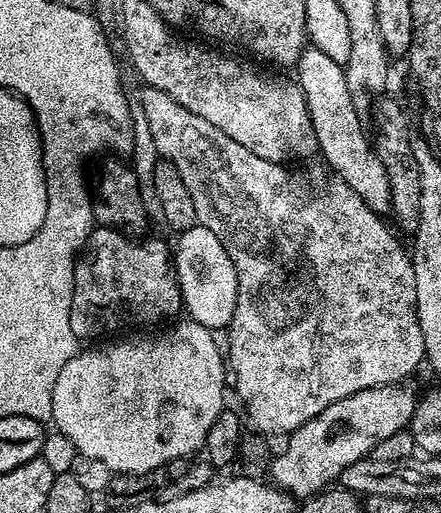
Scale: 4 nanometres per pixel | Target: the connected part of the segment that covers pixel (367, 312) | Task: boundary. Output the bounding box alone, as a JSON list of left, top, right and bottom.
[137,85,425,436]

